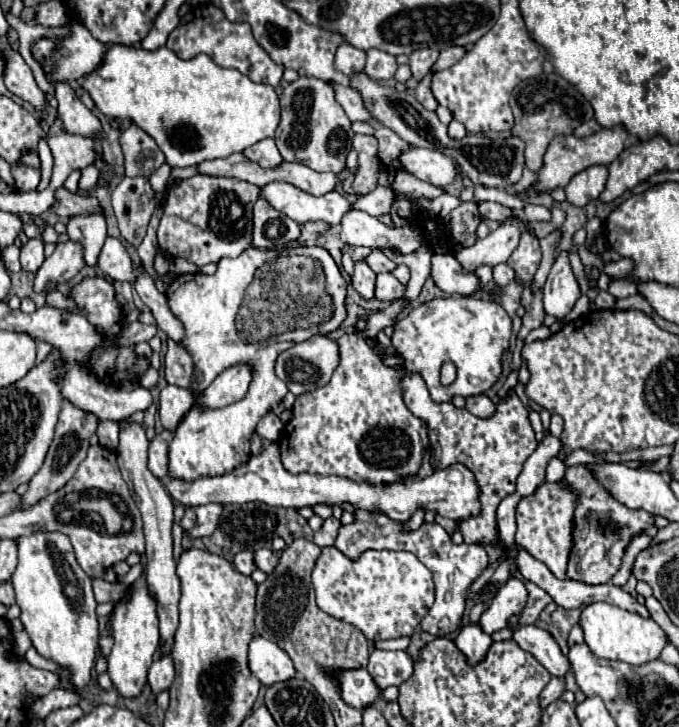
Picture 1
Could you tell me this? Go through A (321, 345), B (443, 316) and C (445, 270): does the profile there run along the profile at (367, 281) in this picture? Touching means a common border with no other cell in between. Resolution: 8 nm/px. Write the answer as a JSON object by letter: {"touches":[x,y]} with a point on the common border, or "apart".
{"A":"apart","B":"apart","C":"apart"}

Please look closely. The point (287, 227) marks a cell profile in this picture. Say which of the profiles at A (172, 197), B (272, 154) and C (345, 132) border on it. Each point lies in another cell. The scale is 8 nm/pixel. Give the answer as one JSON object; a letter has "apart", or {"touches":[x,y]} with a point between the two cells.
{"A":{"touches":[252,221]},"B":"apart","C":"apart"}

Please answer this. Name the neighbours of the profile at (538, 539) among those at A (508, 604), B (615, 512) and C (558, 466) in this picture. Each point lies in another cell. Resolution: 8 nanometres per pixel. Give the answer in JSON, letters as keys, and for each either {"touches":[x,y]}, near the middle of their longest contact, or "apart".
{"A":"apart","B":{"touches":[574,523]},"C":{"touches":[554,481]}}

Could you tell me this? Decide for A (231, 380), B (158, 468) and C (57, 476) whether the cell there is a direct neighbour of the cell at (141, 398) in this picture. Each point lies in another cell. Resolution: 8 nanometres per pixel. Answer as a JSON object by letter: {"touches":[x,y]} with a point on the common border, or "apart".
{"A":"apart","B":"apart","C":{"touches":[82,409]}}

